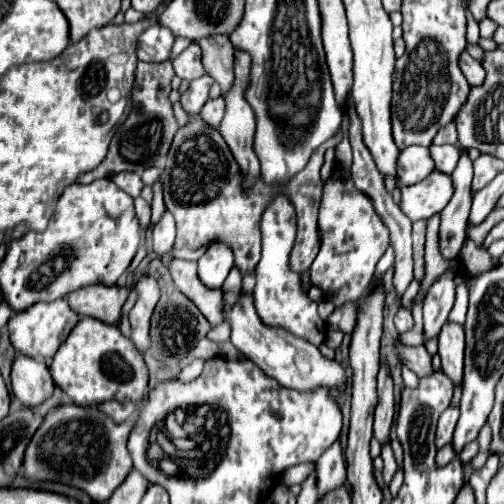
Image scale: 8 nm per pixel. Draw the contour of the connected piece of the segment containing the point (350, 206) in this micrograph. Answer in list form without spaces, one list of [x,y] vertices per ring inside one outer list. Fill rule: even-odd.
[[[337,166],[335,174],[325,182],[319,208],[319,228],[323,232],[323,244],[311,264],[311,282],[319,286],[335,306],[359,300],[369,288],[375,266],[389,246],[389,232],[377,216],[371,200],[353,188],[349,172],[341,166]]]

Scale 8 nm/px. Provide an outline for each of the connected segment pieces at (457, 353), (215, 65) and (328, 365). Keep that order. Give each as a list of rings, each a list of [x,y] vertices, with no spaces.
[[[455,322],[443,324],[443,332],[439,332],[439,356],[441,368],[447,378],[453,382],[463,380],[463,348],[465,348],[465,334],[463,326]]]
[[[207,36],[203,40],[193,40],[203,50],[203,66],[211,74],[223,92],[233,84],[233,46],[229,36]]]
[[[243,294],[239,302],[225,310],[225,320],[231,322],[231,342],[233,346],[249,360],[253,360],[267,376],[275,378],[281,386],[293,388],[299,392],[313,392],[315,388],[329,388],[329,390],[339,390],[345,392],[347,388],[347,372],[345,368],[335,362],[325,358],[317,346],[309,344],[307,340],[301,340],[293,336],[291,332],[283,332],[283,328],[269,328],[263,326],[255,306],[253,306],[253,296]]]

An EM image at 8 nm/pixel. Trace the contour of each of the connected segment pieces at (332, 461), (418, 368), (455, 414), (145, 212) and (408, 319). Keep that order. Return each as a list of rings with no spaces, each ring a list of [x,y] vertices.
[[[335,442],[329,450],[323,452],[323,456],[317,460],[317,492],[319,500],[335,488],[347,486],[347,464],[341,452],[339,442]]]
[[[397,344],[397,354],[399,354],[403,366],[413,370],[419,378],[431,376],[435,372],[435,368],[431,364],[431,354],[425,350],[423,344],[417,346],[417,348],[407,348],[407,346]]]
[[[449,406],[441,418],[439,418],[439,426],[437,426],[437,448],[445,446],[451,442],[451,436],[453,436],[453,430],[455,430],[455,424],[457,424],[457,418],[459,418],[459,406]]]
[[[137,198],[137,200],[135,200],[135,210],[137,210],[137,218],[139,218],[141,228],[147,230],[149,220],[151,220],[151,206],[149,206],[143,198]]]
[[[399,308],[397,314],[395,314],[395,326],[397,326],[399,332],[411,330],[413,328],[413,316],[411,316],[411,312],[405,310],[405,308]]]

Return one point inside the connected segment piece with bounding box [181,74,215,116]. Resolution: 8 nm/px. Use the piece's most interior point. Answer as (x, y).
(196, 96)

